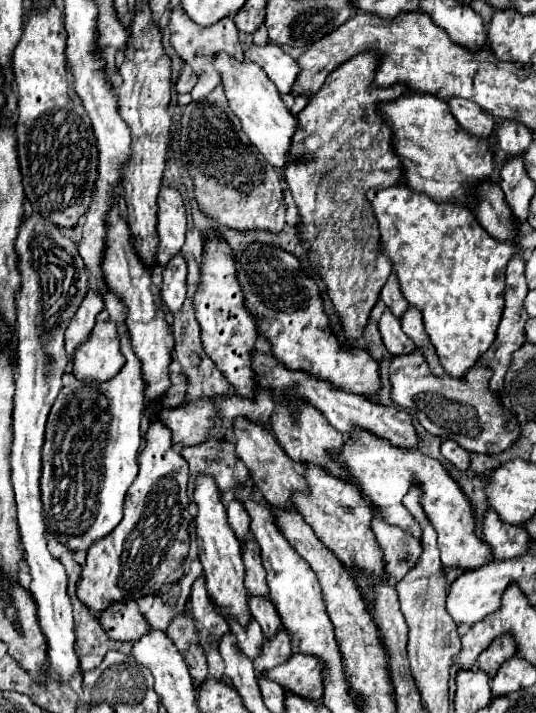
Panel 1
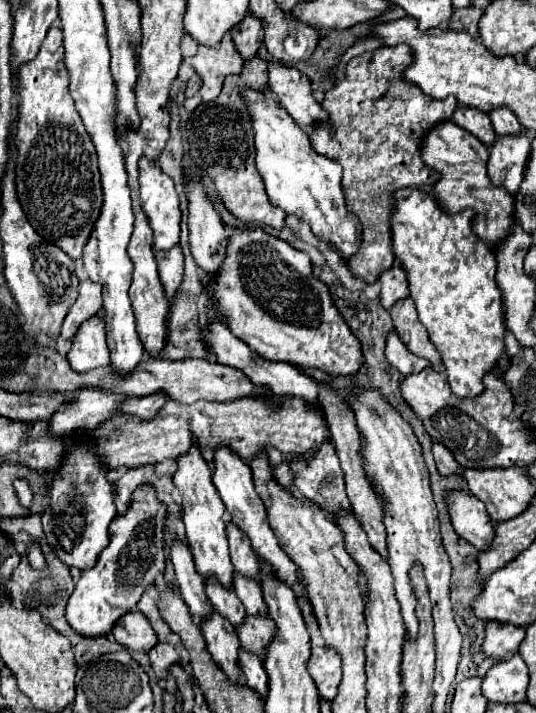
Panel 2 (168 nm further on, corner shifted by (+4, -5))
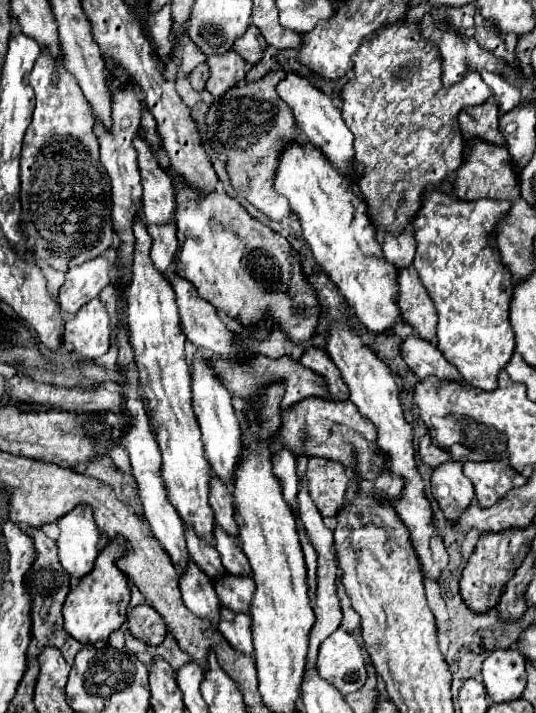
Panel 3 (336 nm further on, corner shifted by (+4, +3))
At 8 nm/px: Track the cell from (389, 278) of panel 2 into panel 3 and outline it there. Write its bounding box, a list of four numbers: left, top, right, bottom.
[382,226,416,272]

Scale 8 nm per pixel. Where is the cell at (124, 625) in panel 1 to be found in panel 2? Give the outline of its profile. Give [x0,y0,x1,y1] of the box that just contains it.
[112,612,156,652]

